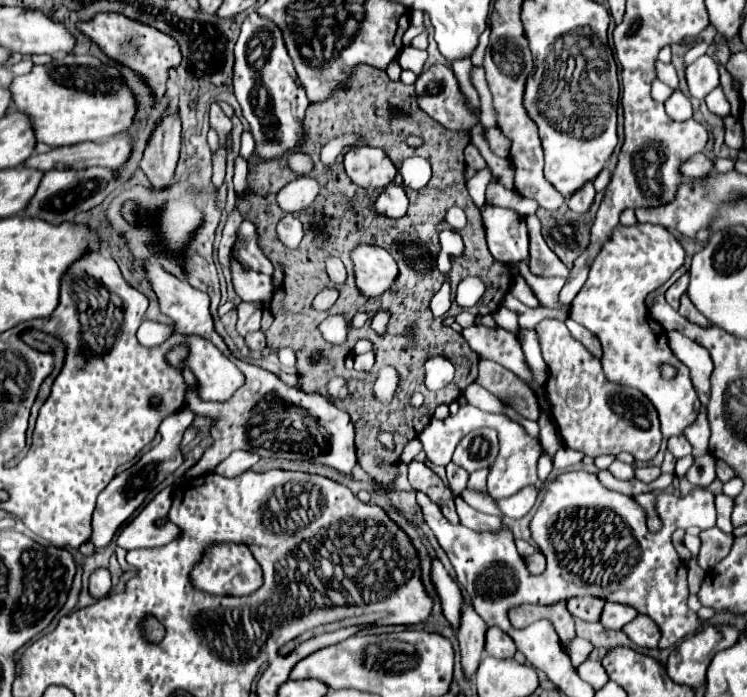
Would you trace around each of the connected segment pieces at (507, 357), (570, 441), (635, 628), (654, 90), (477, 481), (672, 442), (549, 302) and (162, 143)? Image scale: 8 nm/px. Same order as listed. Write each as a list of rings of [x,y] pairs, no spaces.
[[[470,326],[463,329],[463,338],[481,358],[489,358],[509,368],[515,376],[519,376],[525,384],[533,384],[533,376],[529,376],[529,368],[525,368],[525,354],[521,352],[521,344],[517,338],[503,328],[485,328]]]
[[[545,318],[537,326],[541,354],[549,366],[547,394],[551,414],[565,446],[591,458],[601,454],[629,452],[635,460],[651,460],[661,446],[659,418],[653,404],[635,388],[613,384],[605,378],[601,362],[571,336],[565,322]]]
[[[637,616],[629,624],[625,624],[623,630],[635,644],[645,646],[645,648],[655,648],[661,640],[661,630],[647,616]]]
[[[653,80],[653,86],[651,86],[651,96],[657,100],[657,102],[665,102],[669,96],[671,96],[673,88],[669,88],[667,84],[663,84],[661,80]]]
[[[481,468],[481,470],[473,472],[473,474],[469,476],[469,484],[467,484],[467,488],[473,488],[473,490],[487,490],[487,488],[485,488],[487,474],[489,474],[489,468]]]
[[[675,436],[675,438],[669,438],[669,452],[675,458],[683,458],[683,456],[691,455],[692,446],[685,436]]]
[[[517,262],[517,274],[519,274],[519,276],[525,276],[527,284],[529,284],[531,290],[535,292],[535,296],[539,298],[541,306],[569,312],[569,304],[561,304],[561,302],[559,302],[559,292],[561,292],[561,288],[565,286],[565,278],[535,276],[535,274],[531,274],[527,262]]]
[[[179,112],[167,114],[153,130],[151,138],[147,140],[141,170],[149,178],[153,186],[167,186],[177,158],[179,158],[179,144],[181,144],[181,116]]]

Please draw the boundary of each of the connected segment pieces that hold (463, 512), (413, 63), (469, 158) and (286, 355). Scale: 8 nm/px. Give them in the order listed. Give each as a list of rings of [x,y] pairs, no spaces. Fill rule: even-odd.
[[[461,496],[455,498],[455,506],[457,506],[457,514],[461,518],[461,524],[471,528],[471,530],[483,532],[483,530],[499,530],[501,528],[501,520],[499,518],[487,516],[483,512],[473,510]]]
[[[403,48],[397,58],[401,68],[409,68],[415,74],[421,74],[425,60],[427,60],[427,50],[417,50],[417,48]]]
[[[469,144],[469,146],[465,148],[465,162],[467,162],[467,166],[475,168],[477,172],[479,172],[479,170],[489,170],[489,164],[485,162],[485,158],[479,154],[479,150],[477,150],[473,144]]]
[[[284,348],[278,352],[278,358],[283,370],[294,368],[296,363],[296,354],[291,348]]]

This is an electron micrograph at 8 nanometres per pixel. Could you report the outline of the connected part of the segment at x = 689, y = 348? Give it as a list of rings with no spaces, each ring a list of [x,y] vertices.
[[[667,332],[669,346],[675,352],[675,356],[691,370],[693,386],[699,394],[699,400],[703,406],[707,406],[711,390],[709,390],[709,376],[713,370],[713,362],[705,348],[701,348],[697,342],[681,336],[679,332]]]

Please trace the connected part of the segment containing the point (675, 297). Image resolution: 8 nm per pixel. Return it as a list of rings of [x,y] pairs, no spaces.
[[[683,274],[667,292],[665,292],[665,300],[677,310],[679,308],[679,298],[681,294],[687,290],[687,284],[689,284],[689,274]]]

